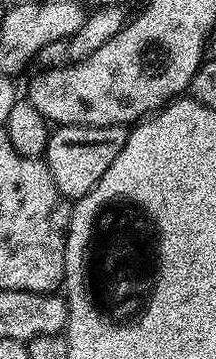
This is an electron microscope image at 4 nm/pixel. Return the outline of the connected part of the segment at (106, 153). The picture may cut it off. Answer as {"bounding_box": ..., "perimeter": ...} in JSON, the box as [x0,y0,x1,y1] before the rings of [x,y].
{"bounding_box":[43,125,129,199],"perimeter":[[[61,125],[48,138],[48,147],[43,160],[48,162],[48,170],[63,197],[79,199],[106,175],[106,167],[118,159],[118,151],[126,143],[129,130],[123,125]]]}

